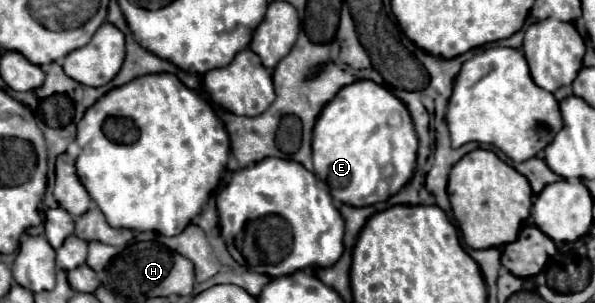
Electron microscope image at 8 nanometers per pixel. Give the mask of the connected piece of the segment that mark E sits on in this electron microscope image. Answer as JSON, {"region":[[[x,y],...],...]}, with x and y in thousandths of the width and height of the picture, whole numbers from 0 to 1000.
{"region":[[[597,267],[576,287],[556,340],[550,340],[526,426],[526,545],[529,578],[553,617],[553,637],[593,683],[617,683],[650,663],[694,578],[701,525],[701,446],[684,353],[630,267]]]}

